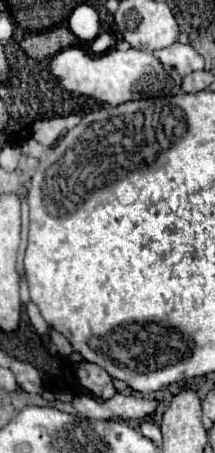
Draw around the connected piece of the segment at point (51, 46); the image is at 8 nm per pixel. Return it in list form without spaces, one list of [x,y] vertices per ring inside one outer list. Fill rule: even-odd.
[[[58,27],[58,29],[50,29],[44,33],[32,33],[26,35],[24,41],[20,43],[20,47],[24,49],[24,53],[32,59],[48,59],[52,55],[56,55],[58,51],[62,51],[64,47],[70,47],[76,43],[76,37],[70,29],[66,27]]]

